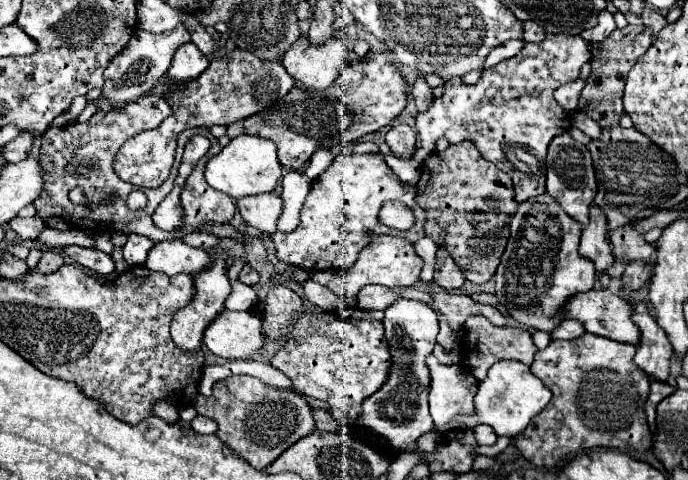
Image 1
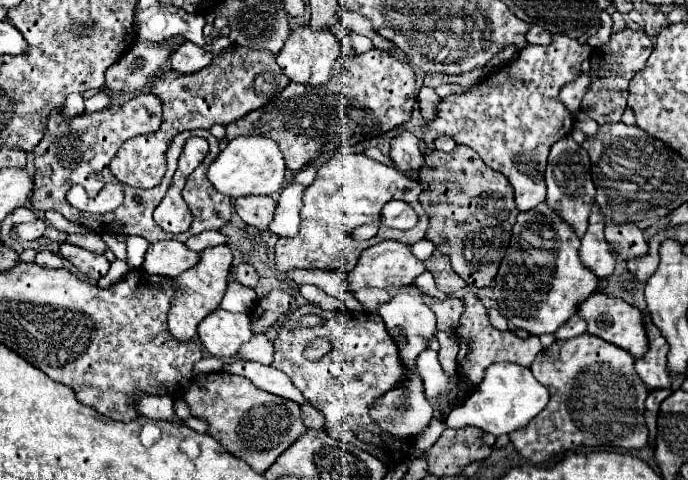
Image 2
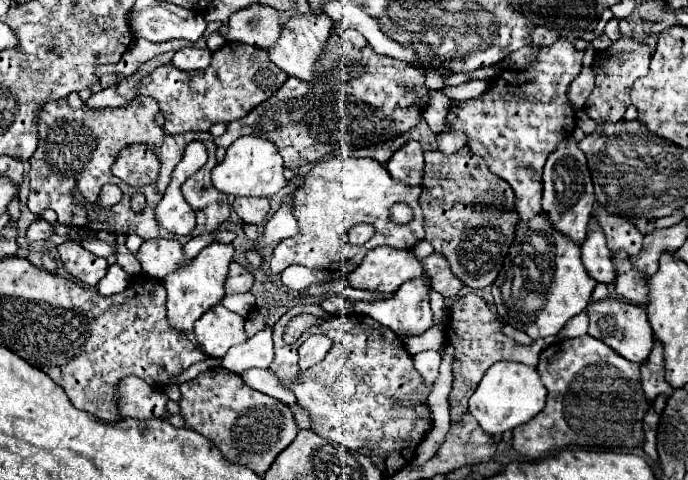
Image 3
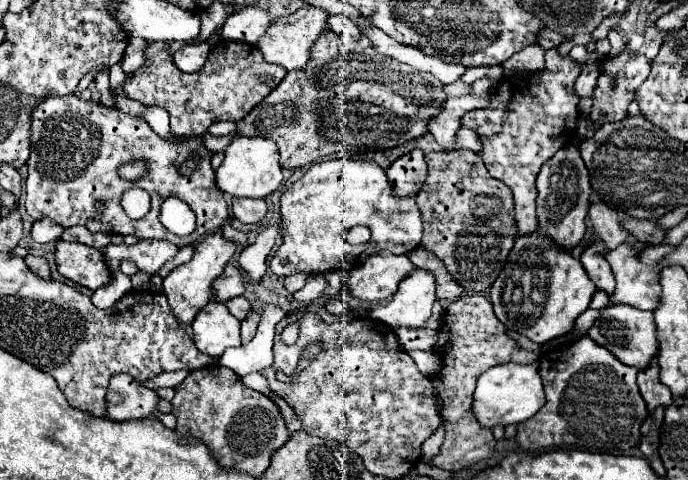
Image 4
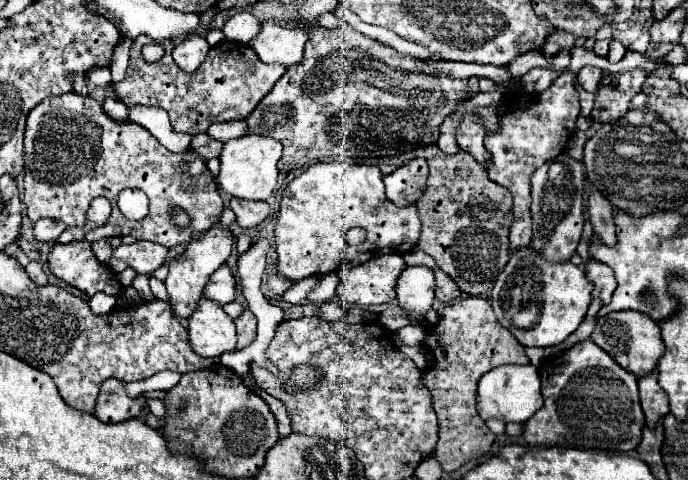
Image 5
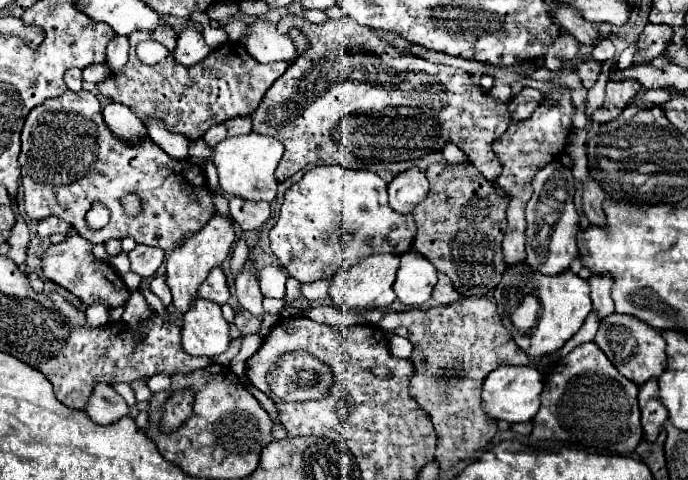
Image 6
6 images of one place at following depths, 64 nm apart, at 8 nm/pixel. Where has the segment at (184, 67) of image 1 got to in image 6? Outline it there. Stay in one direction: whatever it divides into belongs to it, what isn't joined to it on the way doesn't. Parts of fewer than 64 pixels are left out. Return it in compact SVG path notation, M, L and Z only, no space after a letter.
M186 28L178 36L178 46L174 50L176 62L184 66L192 66L202 62L210 54L210 46L204 42L202 32L198 28Z

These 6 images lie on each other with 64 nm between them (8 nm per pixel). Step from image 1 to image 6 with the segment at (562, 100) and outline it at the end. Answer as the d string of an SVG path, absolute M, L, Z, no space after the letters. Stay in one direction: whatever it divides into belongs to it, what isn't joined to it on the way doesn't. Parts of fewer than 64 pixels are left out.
M580 60L580 80L586 88L592 88L594 82L598 80L598 74L602 70L602 64L596 60Z

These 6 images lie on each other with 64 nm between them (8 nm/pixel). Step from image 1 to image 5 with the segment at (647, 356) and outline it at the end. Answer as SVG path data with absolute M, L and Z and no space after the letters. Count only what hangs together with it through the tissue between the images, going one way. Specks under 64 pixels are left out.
M656 372L640 378L638 386L640 386L640 404L642 404L642 410L646 416L646 426L654 428L656 422L670 412L668 396L664 396L664 392L658 384Z

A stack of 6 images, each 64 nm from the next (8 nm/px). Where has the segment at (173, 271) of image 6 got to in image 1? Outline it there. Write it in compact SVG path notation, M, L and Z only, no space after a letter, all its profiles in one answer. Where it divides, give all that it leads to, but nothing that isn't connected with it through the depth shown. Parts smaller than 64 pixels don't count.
M224 250L212 252L210 254L210 266L192 274L192 284L194 284L194 296L190 300L188 306L180 308L170 324L170 334L172 340L182 348L182 350L198 350L202 344L202 336L204 336L204 328L206 324L210 324L222 310L224 310L224 300L230 294L230 284L228 284L228 276L226 276L226 260L228 254Z

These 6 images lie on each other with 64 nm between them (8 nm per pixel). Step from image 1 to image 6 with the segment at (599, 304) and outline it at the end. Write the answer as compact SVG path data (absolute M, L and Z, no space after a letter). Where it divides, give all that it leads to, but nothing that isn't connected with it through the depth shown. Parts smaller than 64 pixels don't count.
M614 314L608 316L608 320L602 320L594 342L618 368L618 372L636 386L646 384L650 378L660 378L660 372L666 370L666 342L662 334L654 328L648 328L648 324L640 324L640 320L632 320L632 316Z

